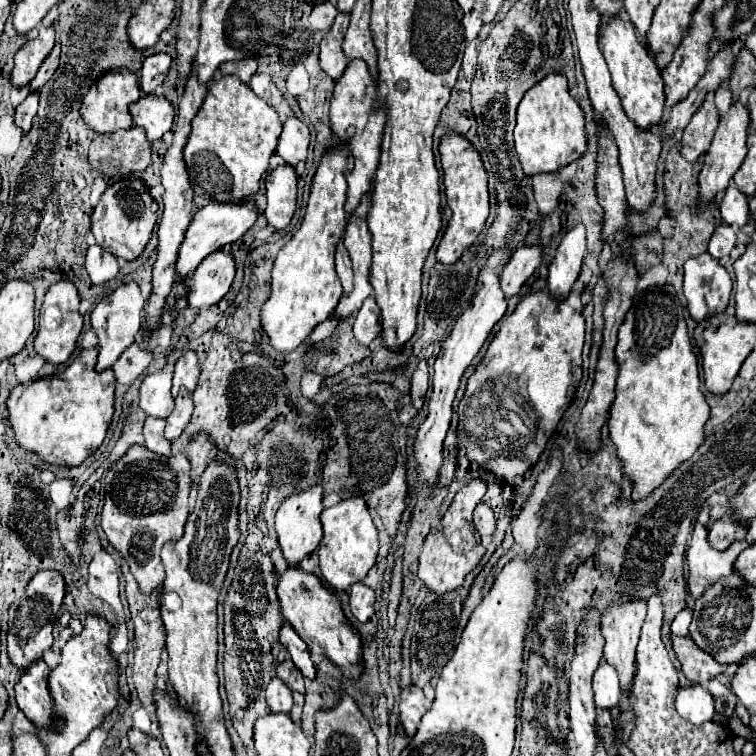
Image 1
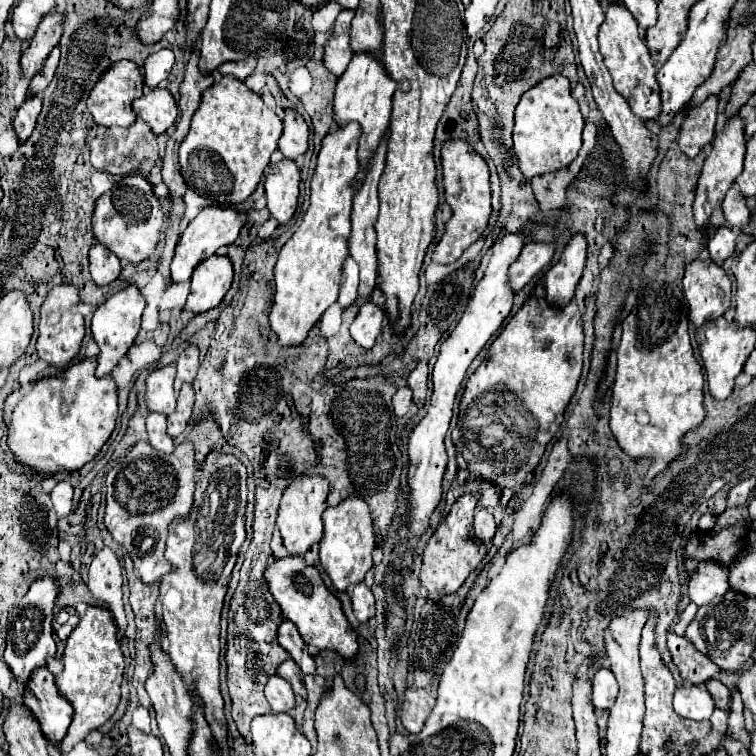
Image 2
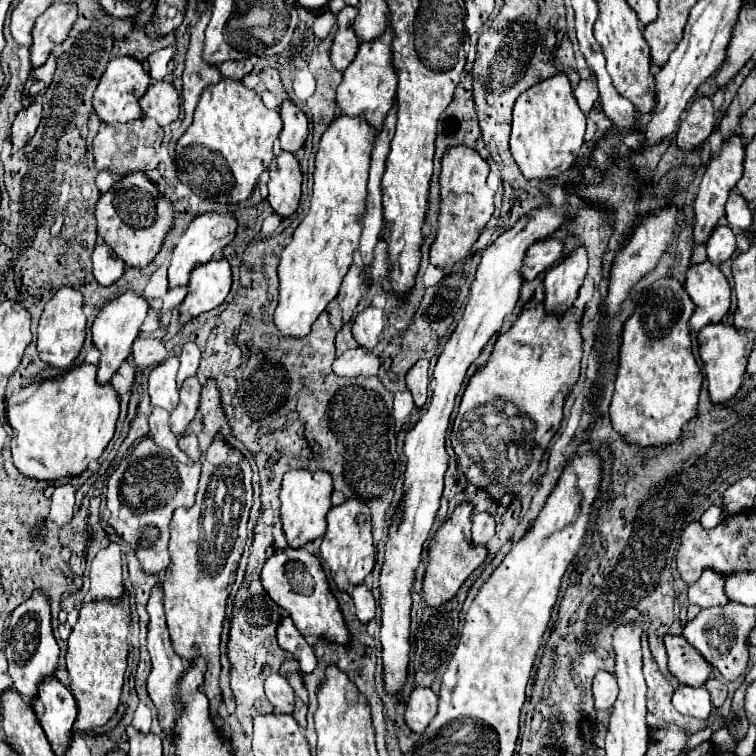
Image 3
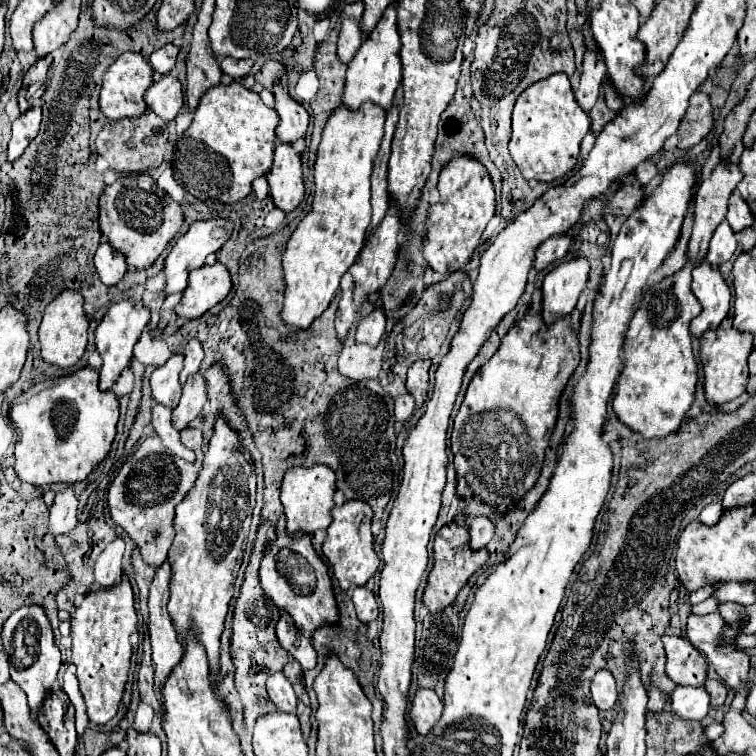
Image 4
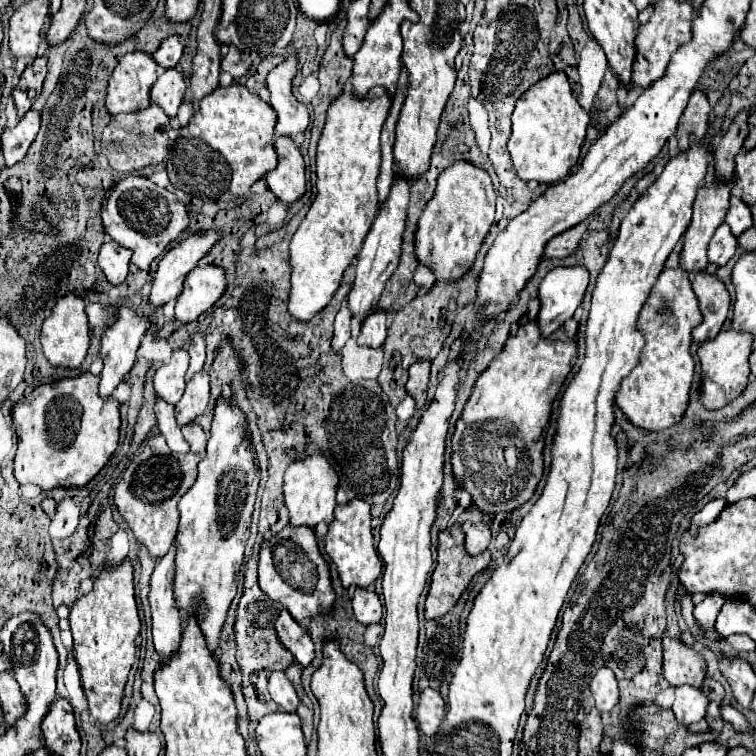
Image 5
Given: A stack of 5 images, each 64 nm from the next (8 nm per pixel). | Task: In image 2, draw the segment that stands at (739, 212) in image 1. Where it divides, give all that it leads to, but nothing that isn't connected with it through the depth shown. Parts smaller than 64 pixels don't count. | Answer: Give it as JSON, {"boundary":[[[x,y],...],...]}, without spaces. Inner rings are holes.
{"boundary":[[[736,184],[728,190],[728,194],[726,194],[724,202],[722,202],[722,210],[724,210],[724,218],[728,220],[728,224],[732,228],[742,230],[744,226],[748,226],[750,210],[746,206],[746,198],[740,194]]]}

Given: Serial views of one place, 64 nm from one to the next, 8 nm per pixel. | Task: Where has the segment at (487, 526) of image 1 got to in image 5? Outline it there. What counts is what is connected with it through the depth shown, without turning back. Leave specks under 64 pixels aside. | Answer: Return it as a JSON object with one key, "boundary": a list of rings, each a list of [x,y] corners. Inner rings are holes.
{"boundary":[[[482,522],[480,524],[472,524],[472,526],[466,526],[464,534],[466,534],[466,552],[470,556],[478,556],[490,544],[490,530]]]}

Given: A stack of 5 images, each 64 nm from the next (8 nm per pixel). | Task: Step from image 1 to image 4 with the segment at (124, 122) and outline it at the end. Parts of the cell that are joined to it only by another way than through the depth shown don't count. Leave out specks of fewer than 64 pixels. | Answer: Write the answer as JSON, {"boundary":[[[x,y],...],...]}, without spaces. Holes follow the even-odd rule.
{"boundary":[[[124,52],[104,74],[102,92],[100,92],[100,110],[108,120],[120,120],[126,116],[140,116],[146,110],[144,104],[144,92],[154,82],[152,66],[142,58],[136,56],[136,52]]]}

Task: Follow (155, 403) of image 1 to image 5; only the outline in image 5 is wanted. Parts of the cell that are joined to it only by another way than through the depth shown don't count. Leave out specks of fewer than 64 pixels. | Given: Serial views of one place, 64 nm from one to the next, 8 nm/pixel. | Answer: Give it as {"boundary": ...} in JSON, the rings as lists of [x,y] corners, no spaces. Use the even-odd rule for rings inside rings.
{"boundary":[[[178,348],[172,352],[170,362],[162,364],[154,374],[154,390],[160,398],[170,404],[176,404],[186,388],[186,370],[188,370],[188,350]]]}

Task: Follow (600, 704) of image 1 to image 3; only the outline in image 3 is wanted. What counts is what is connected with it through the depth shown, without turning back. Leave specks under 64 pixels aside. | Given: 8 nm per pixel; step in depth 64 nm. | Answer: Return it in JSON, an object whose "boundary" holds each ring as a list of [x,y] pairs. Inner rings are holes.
{"boundary":[[[598,672],[592,682],[592,694],[596,702],[596,710],[608,710],[616,702],[618,688],[616,688],[616,678],[610,672]]]}

